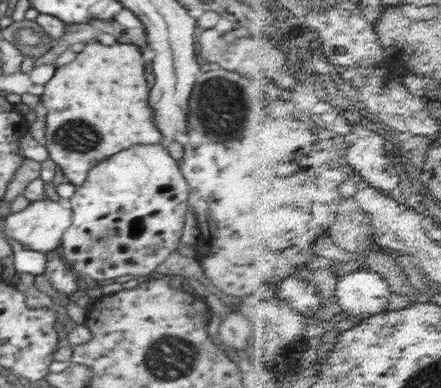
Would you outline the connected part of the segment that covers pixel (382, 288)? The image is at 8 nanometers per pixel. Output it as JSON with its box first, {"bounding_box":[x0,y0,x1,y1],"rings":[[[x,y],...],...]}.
{"bounding_box":[337,267,392,317],"rings":[[[366,267],[341,277],[337,297],[344,311],[340,316],[364,317],[388,310],[392,298],[390,283]]]}

